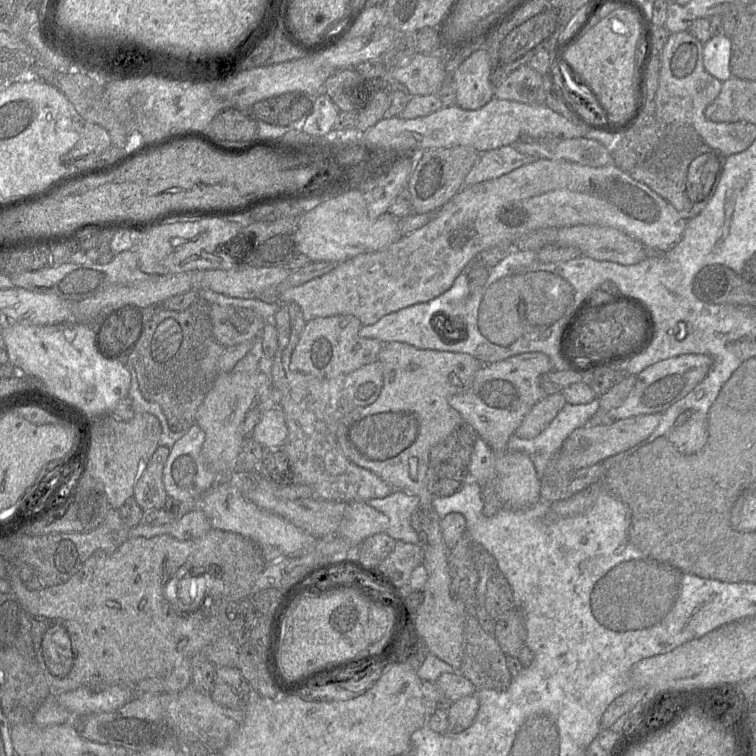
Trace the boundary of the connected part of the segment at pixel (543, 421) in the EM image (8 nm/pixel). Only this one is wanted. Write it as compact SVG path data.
M561 392L543 397L526 414L514 435L521 439L536 437L556 418L566 403Z

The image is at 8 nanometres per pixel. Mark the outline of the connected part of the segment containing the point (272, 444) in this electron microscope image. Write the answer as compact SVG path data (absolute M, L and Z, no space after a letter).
M280 405L262 412L261 420L251 435L252 440L266 449L283 449L287 437L286 416Z

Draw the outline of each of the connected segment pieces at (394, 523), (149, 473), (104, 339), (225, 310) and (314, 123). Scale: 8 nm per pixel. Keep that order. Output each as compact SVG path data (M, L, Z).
M394 490L388 496L366 501L372 508L382 512L389 519L385 532L396 541L418 544L418 533L411 526L411 514L417 508L420 497Z
M160 445L135 483L133 498L144 511L160 509L165 505L167 493L163 483L163 468L170 449Z
M125 307L114 311L98 323L95 344L108 355L118 356L132 349L143 330L142 309Z
M211 305L212 329L216 340L230 347L257 337L262 339L262 330L267 322L257 312L232 305Z
M324 92L314 97L312 112L302 125L302 130L313 137L322 137L333 130L339 113L332 99Z

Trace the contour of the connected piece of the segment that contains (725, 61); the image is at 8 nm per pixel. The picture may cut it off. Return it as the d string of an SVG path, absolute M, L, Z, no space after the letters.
M715 34L704 44L704 65L706 69L723 82L731 78L730 68L731 36Z

